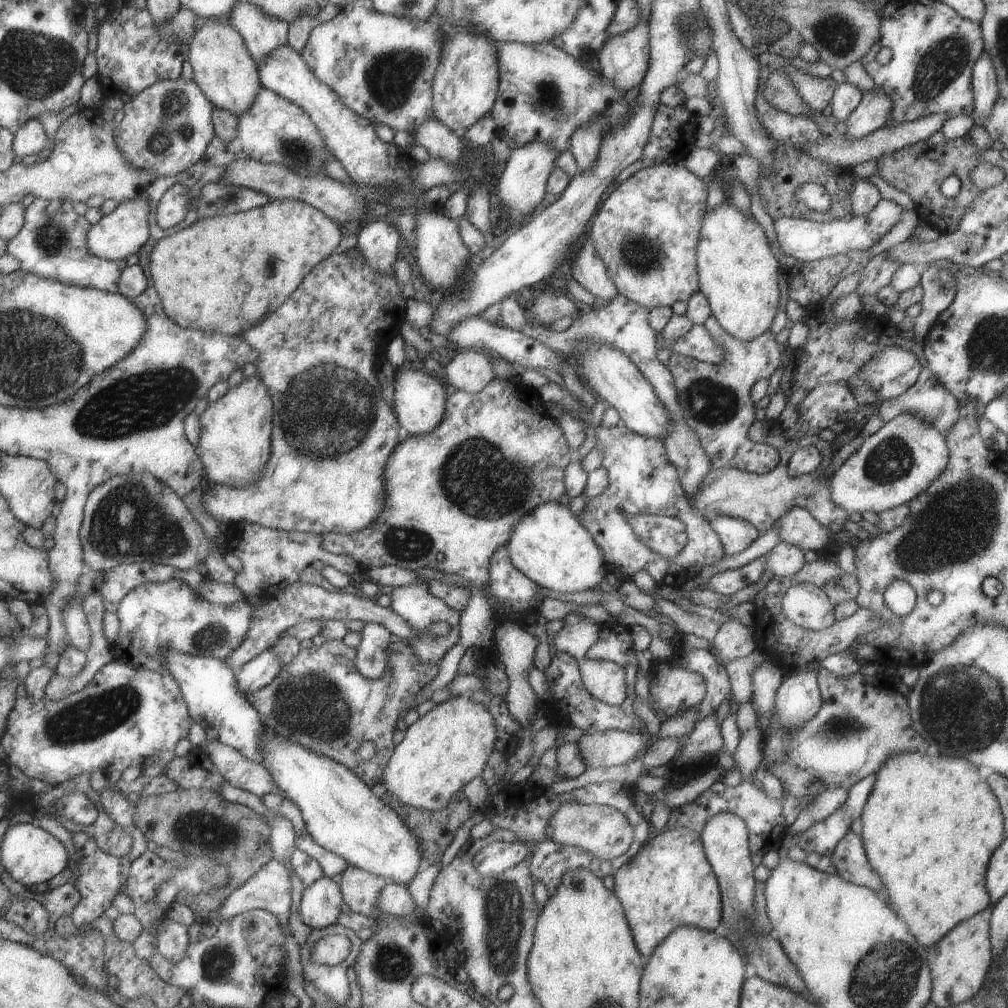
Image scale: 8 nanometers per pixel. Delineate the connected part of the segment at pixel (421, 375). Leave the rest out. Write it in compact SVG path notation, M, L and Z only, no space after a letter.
M408 365L394 372L393 405L396 420L399 426L407 431L409 436L427 434L439 424L445 412L445 397L448 388L439 382L437 376L428 374L424 369L411 370Z

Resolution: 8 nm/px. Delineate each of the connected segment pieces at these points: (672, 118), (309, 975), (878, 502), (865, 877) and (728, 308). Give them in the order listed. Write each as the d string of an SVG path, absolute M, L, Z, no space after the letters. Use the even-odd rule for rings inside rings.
M657 104L657 106L655 106L652 131L653 150L651 150L651 148L647 148L647 150L645 150L645 154L641 154L641 164L633 164L626 170L620 171L619 174L613 178L612 183L618 185L625 180L625 178L629 178L631 174L634 174L646 167L657 166L657 164L661 164L661 162L680 164L685 159L685 156L688 156L689 152L691 152L691 150L695 147L695 136L700 125L700 118L686 110L683 104L675 106L675 108Z
M311 929L309 936L305 938L303 946L299 948L300 963L303 970L303 982L311 982L321 994L331 998L337 1006L348 1004L350 990L348 989L348 976L343 970L317 970L319 964L309 960L311 946L327 935L327 929Z
M899 414L871 434L831 476L831 500L847 513L881 512L909 503L939 478L949 462L944 436L911 414Z
M849 830L838 842L833 850L833 854L830 856L833 867L836 870L836 875L838 875L842 880L846 882L860 885L870 890L873 890L875 893L882 896L885 901L886 896L883 888L883 884L881 884L881 878L879 878L879 874L869 866L869 862L867 862L867 858L865 858L865 852L863 849L862 839L857 834L853 834L851 830Z
M727 198L710 212L705 212L699 222L699 240L695 246L695 262L698 276L698 291L707 300L710 316L733 338L746 342L770 328L779 306L777 277L780 266L778 258L767 242L763 229L751 214L743 214Z

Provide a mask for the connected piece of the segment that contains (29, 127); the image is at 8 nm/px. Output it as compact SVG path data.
M30 119L21 124L12 136L11 150L13 150L14 155L21 158L30 155L37 156L45 148L53 150L55 144L55 140L47 138L43 124L36 119Z

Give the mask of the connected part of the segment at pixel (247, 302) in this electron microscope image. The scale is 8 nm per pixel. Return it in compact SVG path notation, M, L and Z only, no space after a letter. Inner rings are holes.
M273 199L264 206L244 212L197 219L196 222L193 222L190 226L161 238L155 242L151 256L149 256L149 274L151 276L151 282L153 282L153 288L156 294L159 294L158 299L161 302L162 311L179 327L200 329L223 335L241 335L251 329L251 326L254 326L255 323L262 322L269 314L275 312L275 310L287 300L287 296L290 296L291 292L299 286L299 282L301 282L319 262L322 262L336 251L337 245L341 242L343 235L344 231L342 230L342 226L331 218L328 218L321 210L315 209L313 206L295 199Z

